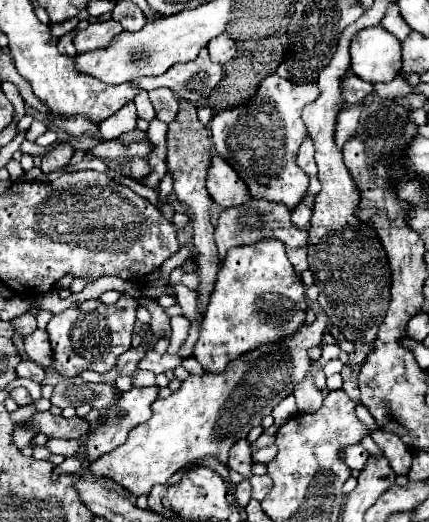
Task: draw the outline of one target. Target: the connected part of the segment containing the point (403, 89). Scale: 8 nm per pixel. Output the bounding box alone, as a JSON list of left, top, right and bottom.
[375,77,413,101]

